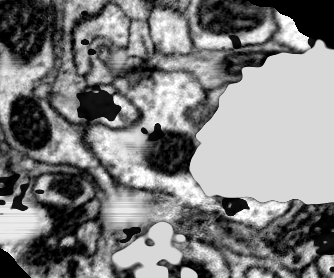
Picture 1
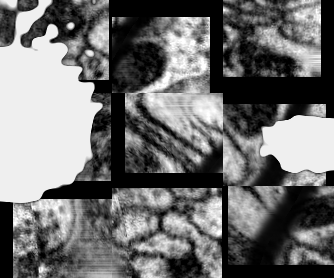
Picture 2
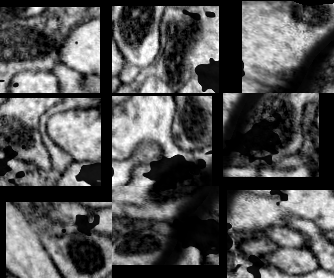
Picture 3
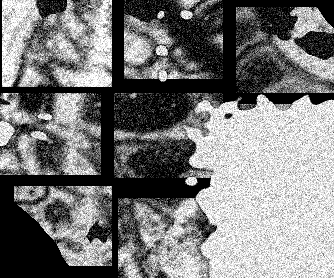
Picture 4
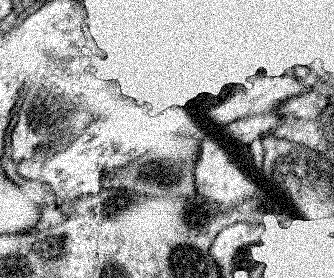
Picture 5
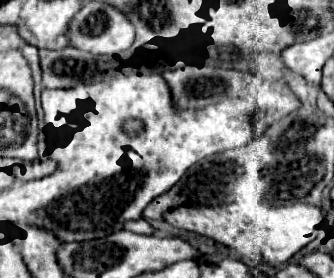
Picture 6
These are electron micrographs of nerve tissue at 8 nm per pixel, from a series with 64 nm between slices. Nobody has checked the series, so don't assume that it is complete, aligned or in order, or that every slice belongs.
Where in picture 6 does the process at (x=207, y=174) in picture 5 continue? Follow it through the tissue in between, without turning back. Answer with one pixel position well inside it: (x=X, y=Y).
(x=104, y=178)

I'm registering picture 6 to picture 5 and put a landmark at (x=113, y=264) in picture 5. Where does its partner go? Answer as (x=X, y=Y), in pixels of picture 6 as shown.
(x=240, y=3)

